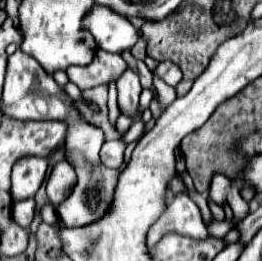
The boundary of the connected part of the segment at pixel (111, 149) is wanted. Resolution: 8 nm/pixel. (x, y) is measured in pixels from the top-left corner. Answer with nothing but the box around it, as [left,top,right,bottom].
[101,140,125,168]

